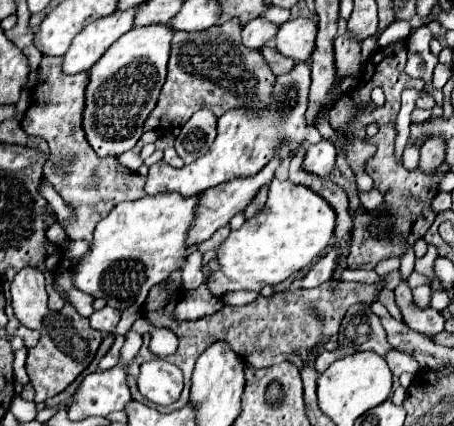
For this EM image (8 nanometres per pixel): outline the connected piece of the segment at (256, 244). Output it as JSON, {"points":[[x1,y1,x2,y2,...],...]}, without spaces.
{"points":[[273,180,269,184,269,198,265,208,239,230,231,232,223,246,217,250,221,274,209,278,213,296,223,296,231,290,259,292,267,284,279,284,289,276,313,266,327,246,331,246,337,214,329,202,307,186,289,180]]}

